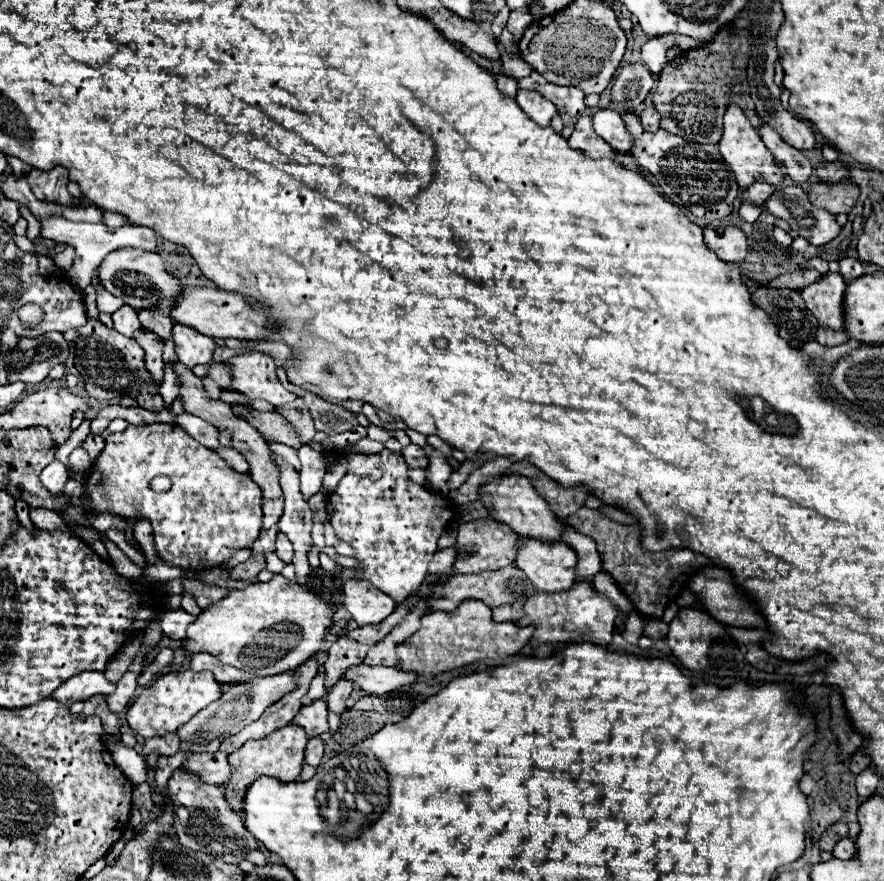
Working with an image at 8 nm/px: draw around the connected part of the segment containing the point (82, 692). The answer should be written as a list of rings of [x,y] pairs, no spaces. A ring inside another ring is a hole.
[[[81,672],[79,676],[73,676],[71,680],[63,682],[55,694],[53,700],[59,700],[61,704],[73,704],[73,702],[85,702],[87,698],[95,694],[111,694],[115,692],[115,686],[105,680],[105,674],[101,672]]]

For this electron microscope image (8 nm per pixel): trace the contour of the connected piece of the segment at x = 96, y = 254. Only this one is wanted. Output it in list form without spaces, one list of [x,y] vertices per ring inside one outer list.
[[[49,216],[45,220],[39,220],[41,224],[41,238],[53,240],[55,244],[67,244],[73,246],[77,250],[77,258],[71,268],[65,272],[65,278],[79,290],[85,290],[91,282],[91,270],[97,270],[97,266],[101,264],[101,260],[107,256],[107,252],[113,252],[117,248],[141,248],[141,250],[157,250],[157,234],[151,228],[145,226],[131,226],[125,224],[121,228],[109,228],[105,224],[89,224],[89,222],[71,222],[71,220],[63,220],[61,216]]]

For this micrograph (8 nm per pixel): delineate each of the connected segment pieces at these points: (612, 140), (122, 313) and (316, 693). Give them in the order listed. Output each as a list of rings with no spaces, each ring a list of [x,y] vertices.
[[[599,110],[593,116],[593,126],[595,126],[595,132],[607,144],[611,144],[615,150],[631,152],[631,148],[635,144],[633,136],[629,134],[629,130],[625,128],[623,118],[615,110]]]
[[[121,306],[117,312],[111,314],[111,318],[113,318],[113,328],[123,336],[131,338],[133,332],[141,328],[141,324],[137,320],[137,312],[131,306]]]
[[[319,672],[319,674],[313,678],[307,696],[309,696],[309,700],[317,700],[317,698],[325,698],[327,694],[329,694],[329,690],[325,690],[325,686],[323,686],[323,672]]]

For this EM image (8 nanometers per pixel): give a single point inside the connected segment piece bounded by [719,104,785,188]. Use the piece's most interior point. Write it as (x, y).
(742, 148)

